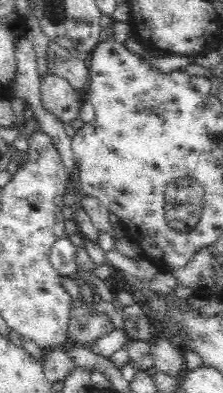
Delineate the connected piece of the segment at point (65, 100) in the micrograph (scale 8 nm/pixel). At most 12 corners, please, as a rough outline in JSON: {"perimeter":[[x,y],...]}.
{"perimeter":[[66,79],[41,80],[41,105],[59,120],[78,117],[83,93]]}

